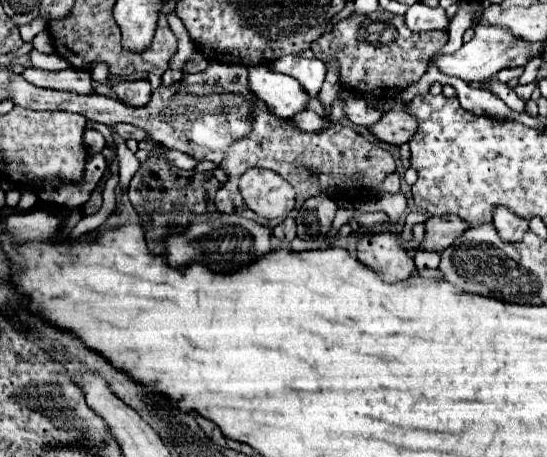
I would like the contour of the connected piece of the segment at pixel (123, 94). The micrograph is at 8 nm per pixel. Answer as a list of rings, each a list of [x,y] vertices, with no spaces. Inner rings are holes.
[[[126,81],[126,83],[110,83],[116,91],[118,99],[130,107],[144,107],[152,97],[152,89],[148,81]]]

